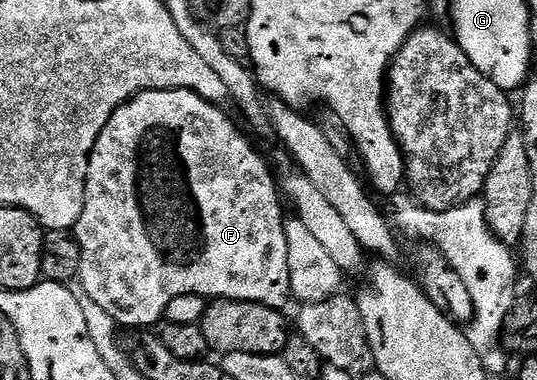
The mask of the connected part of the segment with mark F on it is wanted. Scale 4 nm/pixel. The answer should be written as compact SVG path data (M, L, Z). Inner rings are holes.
M141 90L129 102L116 108L112 120L104 124L104 132L100 132L92 148L86 177L84 208L72 231L74 239L80 244L78 278L84 292L88 292L88 296L96 300L96 304L100 304L100 308L104 308L104 312L108 312L108 316L112 316L112 320L118 323L119 327L157 327L158 323L165 319L168 304L172 304L176 296L189 294L199 294L207 300L231 298L237 302L259 302L280 311L285 311L286 305L292 302L288 272L288 240L279 183L270 175L269 168L254 151L253 144L238 131L237 124L222 109L221 105L204 100L191 90Z

